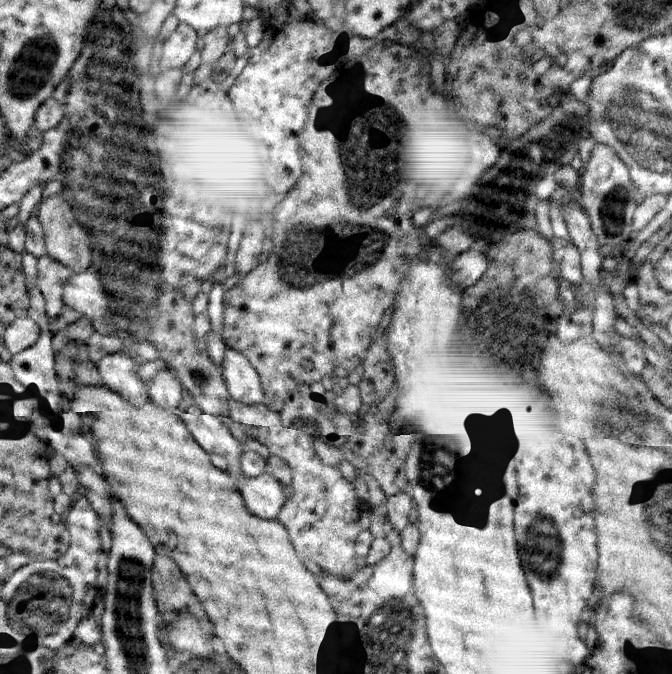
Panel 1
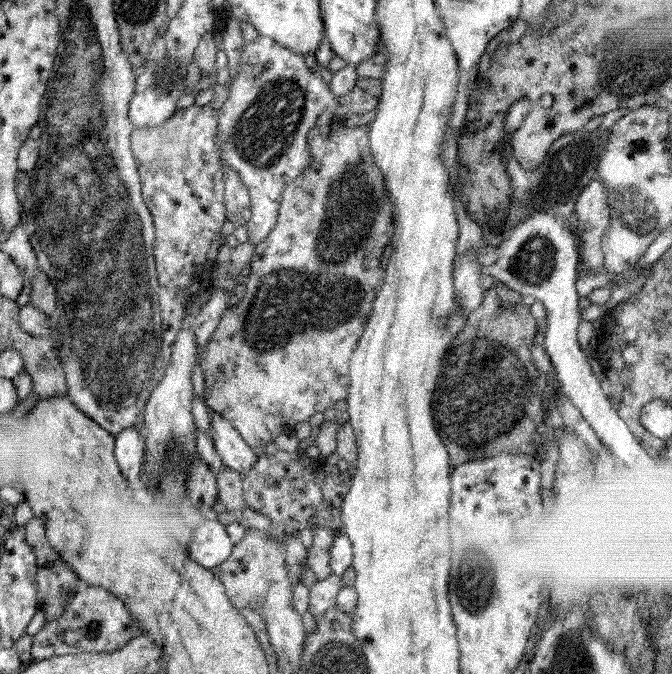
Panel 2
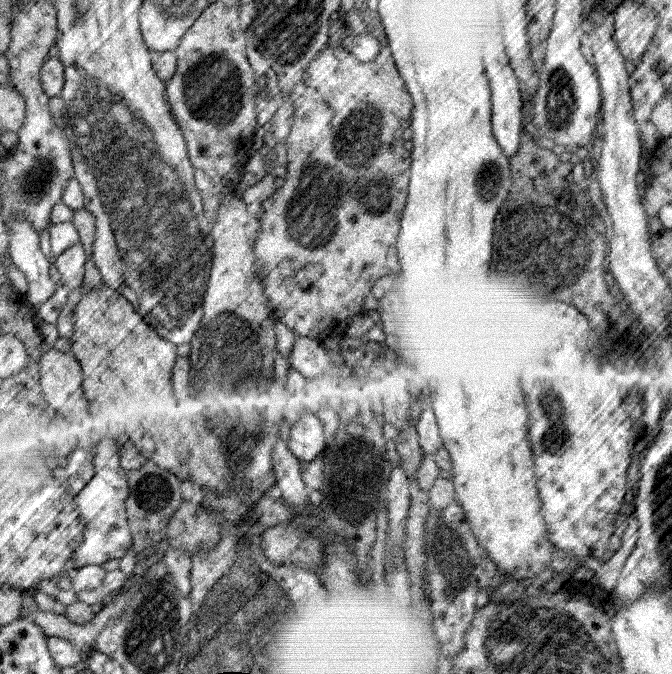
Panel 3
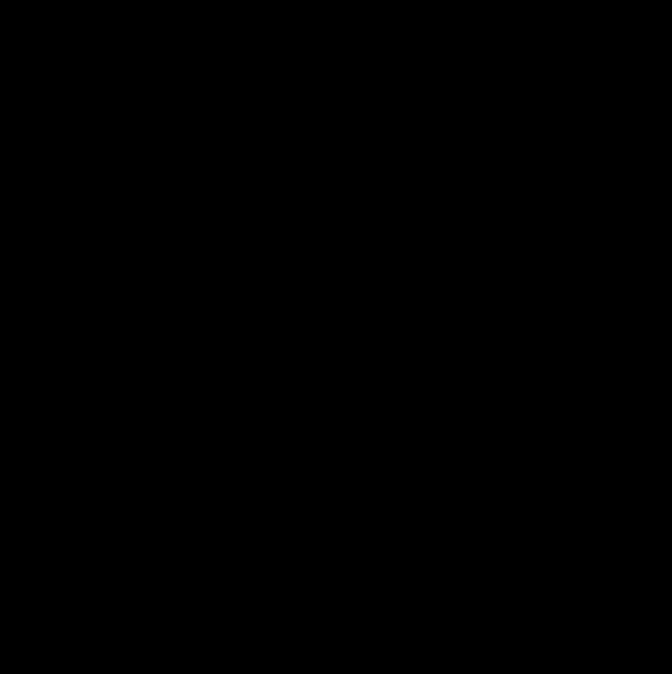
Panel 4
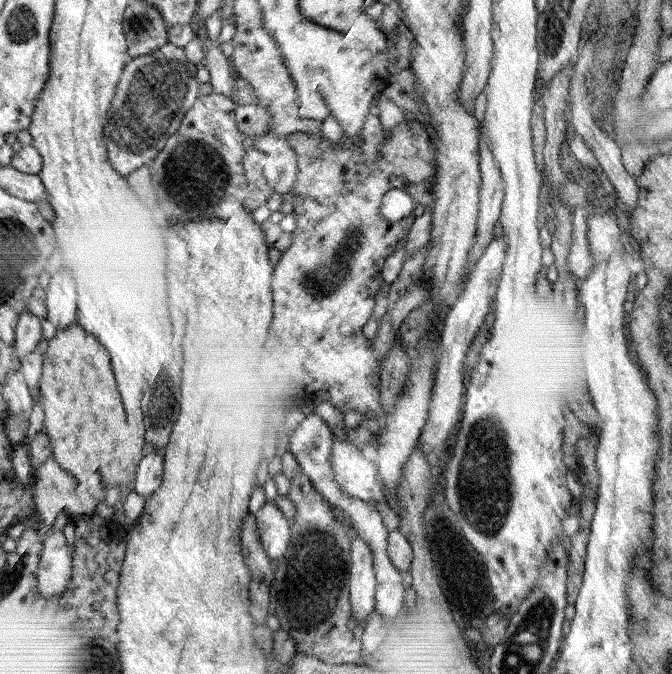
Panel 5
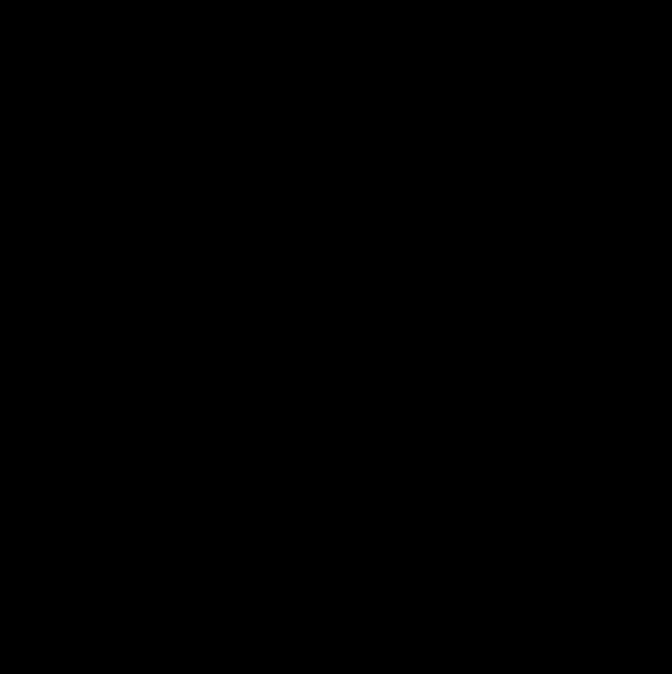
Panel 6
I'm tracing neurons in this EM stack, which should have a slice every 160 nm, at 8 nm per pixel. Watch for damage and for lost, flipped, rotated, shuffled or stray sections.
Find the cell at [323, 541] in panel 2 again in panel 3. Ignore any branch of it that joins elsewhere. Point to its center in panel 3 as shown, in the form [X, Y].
[398, 401]

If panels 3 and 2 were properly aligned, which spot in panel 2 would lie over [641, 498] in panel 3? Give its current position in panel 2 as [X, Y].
[543, 645]

